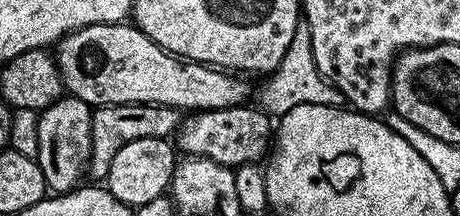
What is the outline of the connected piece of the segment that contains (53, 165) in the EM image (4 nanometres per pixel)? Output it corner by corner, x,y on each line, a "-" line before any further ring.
64,97
53,105
46,107
44,111
38,112
37,119
39,124
35,127
35,139
39,144
36,145
34,154
41,173
45,177
48,188
55,193
66,193
75,190
80,186
79,179
88,170
91,162
91,104
81,101
74,97

